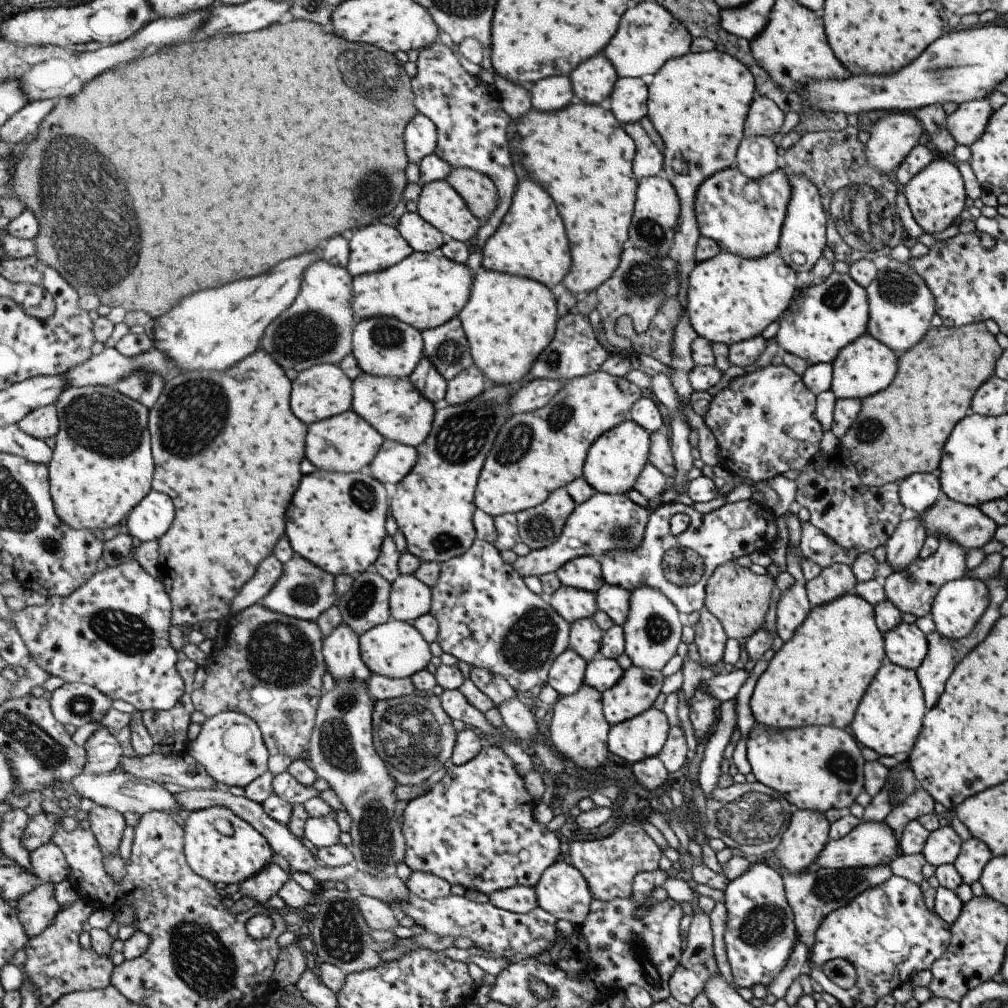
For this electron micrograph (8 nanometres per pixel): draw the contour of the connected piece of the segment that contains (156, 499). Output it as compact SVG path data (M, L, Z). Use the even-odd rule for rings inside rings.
M152 491L128 514L123 528L141 542L159 541L176 520L176 503L165 493Z

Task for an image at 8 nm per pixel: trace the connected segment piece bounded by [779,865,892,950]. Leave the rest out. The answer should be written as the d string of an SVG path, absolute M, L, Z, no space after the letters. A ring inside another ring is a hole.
M879 865L873 869L841 869L836 871L834 868L823 868L815 872L792 875L786 871L779 870L781 875L784 895L792 912L792 919L796 930L797 941L809 950L815 942L814 932L819 923L835 909L847 904L866 888L885 882L891 875L889 865Z

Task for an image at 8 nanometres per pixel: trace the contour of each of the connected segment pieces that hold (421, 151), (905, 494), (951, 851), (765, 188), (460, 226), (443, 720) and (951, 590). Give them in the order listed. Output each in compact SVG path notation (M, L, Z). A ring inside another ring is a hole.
M419 114L408 124L405 131L407 154L410 162L417 165L426 156L438 150L438 128L425 114Z
M913 473L897 482L898 497L904 508L920 513L933 506L941 493L938 478L931 473Z
M946 825L928 833L920 853L926 862L934 867L947 863L952 864L958 855L961 843L961 839L950 825Z
M735 165L713 173L703 181L698 190L696 217L700 232L708 239L714 240L721 251L732 255L739 254L744 259L767 257L769 253L777 250L781 225L785 218L791 189L786 174L779 168L756 179L745 176Z
M447 180L422 187L417 206L417 212L447 238L469 242L482 227L480 219Z
M412 694L394 699L377 701L373 713L374 741L381 758L388 764L390 773L398 784L417 786L427 782L439 768L447 767L447 760L451 760L456 749L459 732L453 726L453 719L446 713L441 697Z
M963 576L954 581L943 583L933 599L929 614L935 625L935 631L948 639L960 639L967 636L977 624L985 607L989 604L988 588L983 581Z

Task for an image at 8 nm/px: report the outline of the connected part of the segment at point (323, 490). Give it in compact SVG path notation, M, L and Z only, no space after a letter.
M363 468L363 470L354 473L340 473L337 471L326 471L319 469L317 472L304 475L300 488L297 489L297 492L293 497L292 505L287 508L288 524L286 534L289 537L296 554L309 559L311 563L316 564L323 570L329 571L331 574L334 574L334 576L360 575L361 573L365 573L366 570L369 570L369 566L373 566L377 562L377 559L381 556L385 537L389 535L386 529L386 524L388 521L388 513L390 512L391 508L391 499L389 496L387 496L387 490L385 490L383 483L384 482L381 482L378 478L375 478L371 474L370 468Z

